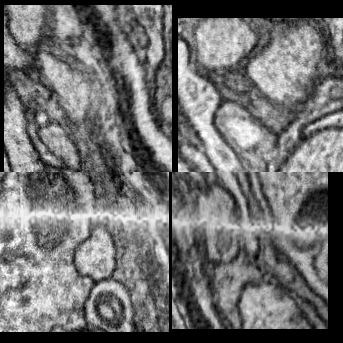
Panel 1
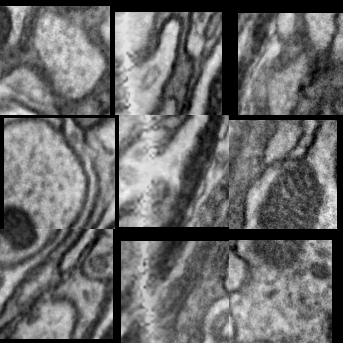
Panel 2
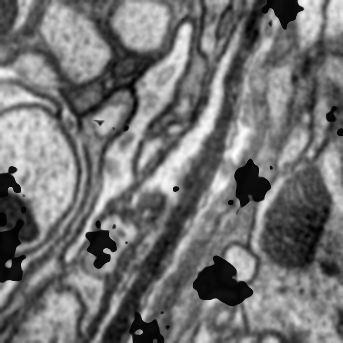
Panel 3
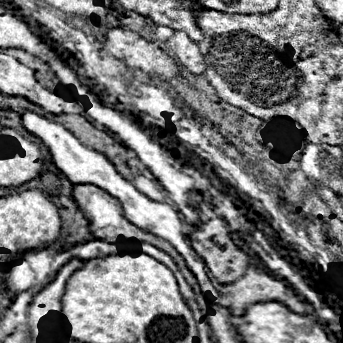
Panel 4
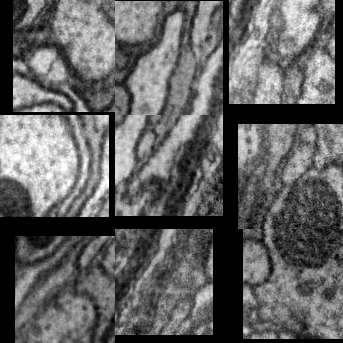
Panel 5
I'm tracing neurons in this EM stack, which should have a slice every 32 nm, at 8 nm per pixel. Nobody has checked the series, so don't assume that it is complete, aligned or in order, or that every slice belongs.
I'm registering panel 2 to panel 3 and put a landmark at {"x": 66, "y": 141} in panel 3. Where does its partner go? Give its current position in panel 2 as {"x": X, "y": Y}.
{"x": 72, "y": 154}

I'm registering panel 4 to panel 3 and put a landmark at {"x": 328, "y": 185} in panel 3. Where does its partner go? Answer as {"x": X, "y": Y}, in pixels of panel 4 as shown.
{"x": 229, "y": 27}

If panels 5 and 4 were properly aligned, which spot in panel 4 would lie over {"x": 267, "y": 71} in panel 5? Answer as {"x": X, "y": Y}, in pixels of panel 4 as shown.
{"x": 116, "y": 43}

